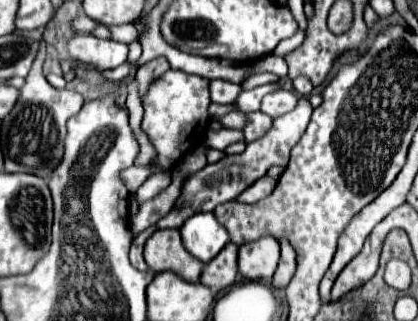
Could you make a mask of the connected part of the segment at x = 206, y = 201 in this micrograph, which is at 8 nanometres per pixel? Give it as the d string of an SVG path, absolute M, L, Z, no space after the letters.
M299 97L295 109L289 111L289 113L285 113L285 115L281 115L281 117L277 117L277 119L273 119L273 127L261 139L249 143L243 153L239 153L239 155L225 155L221 161L217 161L213 165L207 165L205 169L189 175L189 179L185 179L183 185L181 185L181 195L175 201L173 209L163 219L159 219L153 227L145 229L143 233L139 233L133 239L133 245L131 245L131 265L135 269L139 269L139 271L151 271L149 265L145 263L145 259L143 259L143 245L145 245L145 241L151 237L151 233L155 229L181 227L191 215L201 213L201 211L213 211L217 205L233 201L239 193L243 193L257 179L261 179L267 173L269 167L273 167L273 165L283 165L285 167L287 161L289 161L289 149L291 149L285 131L299 131L299 139L301 139L301 135L307 129L307 123L311 119L311 111L313 111L313 107L307 101L307 97Z

